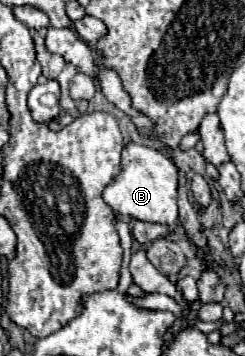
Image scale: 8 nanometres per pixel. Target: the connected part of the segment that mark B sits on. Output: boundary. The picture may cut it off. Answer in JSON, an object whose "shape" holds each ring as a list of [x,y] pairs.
{"shape":[[[128,144],[122,152],[122,172],[114,178],[112,184],[104,190],[104,200],[116,214],[130,216],[134,220],[150,222],[150,224],[178,224],[178,168],[176,164],[164,156],[162,152]]]}

